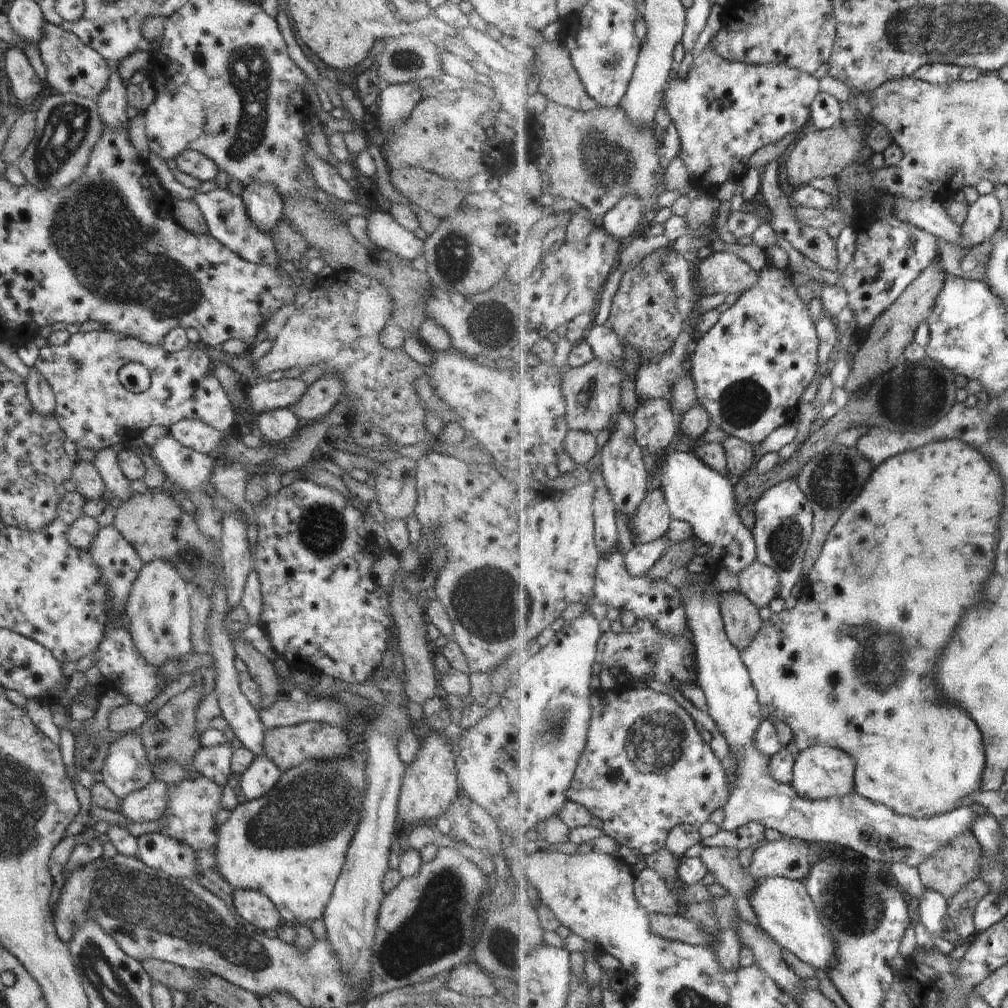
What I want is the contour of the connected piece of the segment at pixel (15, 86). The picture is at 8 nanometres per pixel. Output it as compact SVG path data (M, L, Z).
M10 47L3 67L11 90L18 99L17 106L24 107L45 92L44 84L20 48Z

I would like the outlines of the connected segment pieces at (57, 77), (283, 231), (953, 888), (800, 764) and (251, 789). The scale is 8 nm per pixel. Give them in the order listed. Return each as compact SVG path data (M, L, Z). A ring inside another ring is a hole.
M45 20L44 37L38 43L38 51L46 68L47 86L60 95L80 95L95 100L104 91L109 80L108 62L93 49L84 45L73 34Z
M284 220L268 233L267 236L270 238L277 256L283 262L298 264L300 258L308 250L304 240Z
M974 833L959 837L958 840L951 841L948 847L942 848L919 867L924 885L928 889L944 894L944 897L950 902L981 876L984 856L985 849Z
M814 746L798 754L792 785L801 797L816 801L854 795L857 793L857 761L844 749Z
M265 756L256 757L240 775L240 790L246 801L252 801L271 792L279 784L281 771Z

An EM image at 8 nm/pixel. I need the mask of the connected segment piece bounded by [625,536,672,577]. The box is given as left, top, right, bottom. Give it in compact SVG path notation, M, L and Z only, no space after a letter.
M666 536L650 543L638 542L630 552L625 553L625 562L629 572L634 577L646 576L671 548L670 540L668 541Z

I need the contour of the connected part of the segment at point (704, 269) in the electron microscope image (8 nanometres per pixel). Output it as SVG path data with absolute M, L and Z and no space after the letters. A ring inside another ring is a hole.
M713 253L706 260L695 261L695 264L700 286L709 295L744 293L757 285L761 278L760 272L733 253Z

